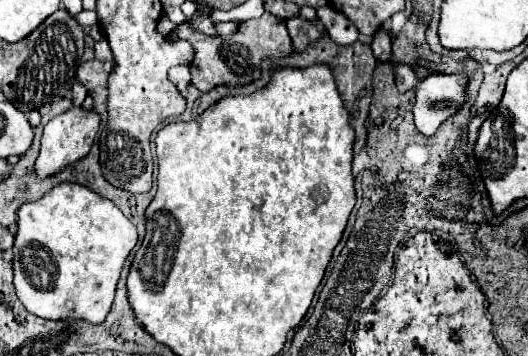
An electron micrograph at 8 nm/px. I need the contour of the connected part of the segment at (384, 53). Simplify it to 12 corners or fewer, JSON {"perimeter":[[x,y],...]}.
{"perimeter":[[385,30],[373,36],[371,48],[379,62],[391,62],[391,40]]}

